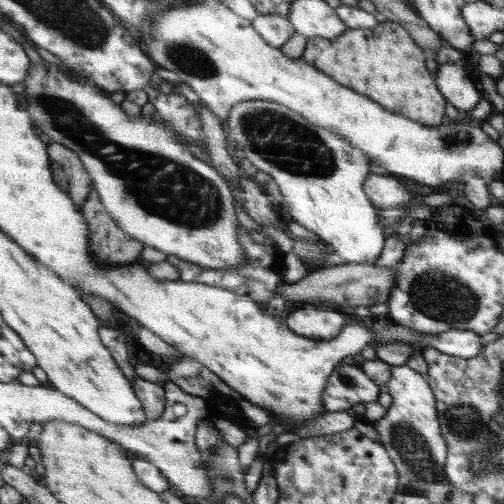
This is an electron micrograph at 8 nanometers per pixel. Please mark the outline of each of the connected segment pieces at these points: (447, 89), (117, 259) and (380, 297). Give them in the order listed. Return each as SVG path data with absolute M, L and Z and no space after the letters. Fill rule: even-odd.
M459 62L438 65L436 80L439 84L440 92L443 92L443 95L451 101L452 106L457 108L461 119L465 118L470 121L466 112L474 110L474 107L482 97L474 87L474 83L466 73L463 65Z
M93 188L83 210L91 226L91 251L99 257L101 264L121 266L141 260L146 244L129 236L116 222L96 188Z
M346 263L330 265L313 271L294 284L284 282L283 286L276 288L275 295L284 296L284 299L299 305L310 300L331 301L339 304L341 308L353 306L374 306L375 303L386 303L390 296L390 289L394 287L394 267L381 267L375 263Z

